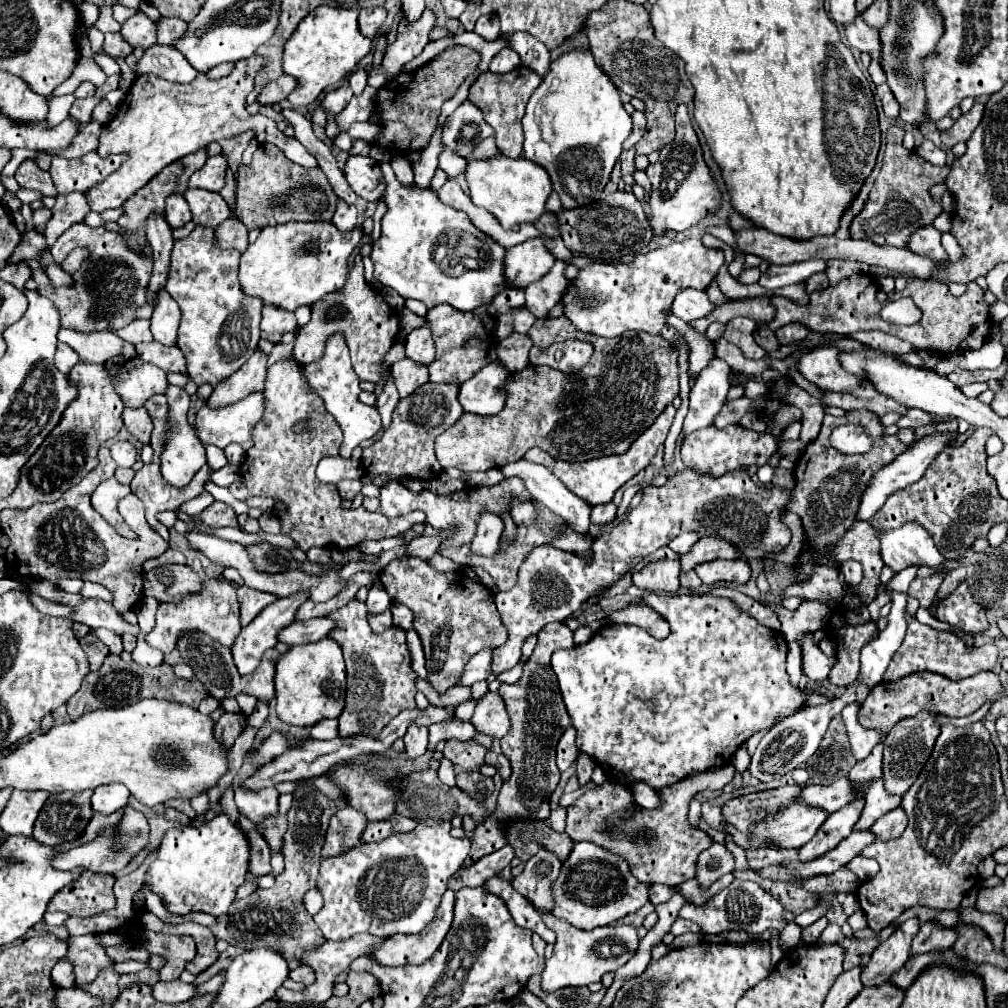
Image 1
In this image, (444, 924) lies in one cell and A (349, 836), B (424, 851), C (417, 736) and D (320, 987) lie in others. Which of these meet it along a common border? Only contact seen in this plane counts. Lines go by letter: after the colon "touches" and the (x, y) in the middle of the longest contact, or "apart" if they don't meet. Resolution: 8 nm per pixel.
A: apart
B: touches (427, 925)
C: apart
D: touches (374, 946)

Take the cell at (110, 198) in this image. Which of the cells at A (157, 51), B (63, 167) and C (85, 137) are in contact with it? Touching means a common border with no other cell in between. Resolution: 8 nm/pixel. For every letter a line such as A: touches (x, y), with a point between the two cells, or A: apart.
A: touches (167, 79)
B: touches (113, 171)
C: touches (99, 137)

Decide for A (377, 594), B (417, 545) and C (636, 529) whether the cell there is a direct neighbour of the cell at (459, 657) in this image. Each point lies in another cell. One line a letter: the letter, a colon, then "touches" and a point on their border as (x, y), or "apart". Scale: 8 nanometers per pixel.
A: touches (387, 592)
B: touches (417, 556)
C: touches (502, 623)

